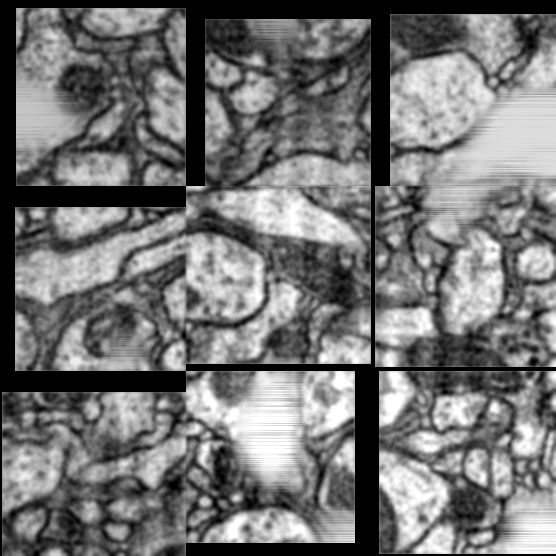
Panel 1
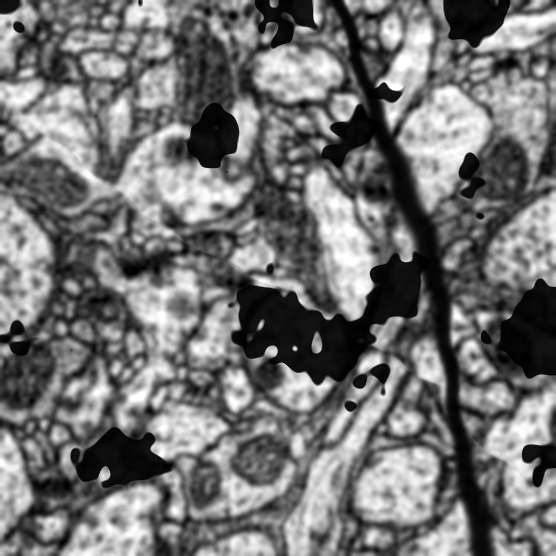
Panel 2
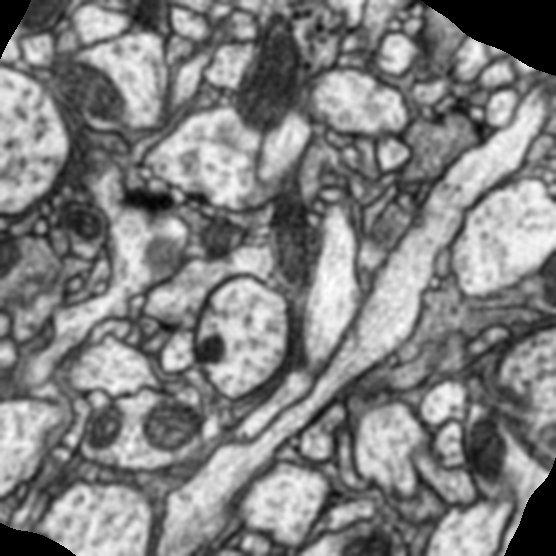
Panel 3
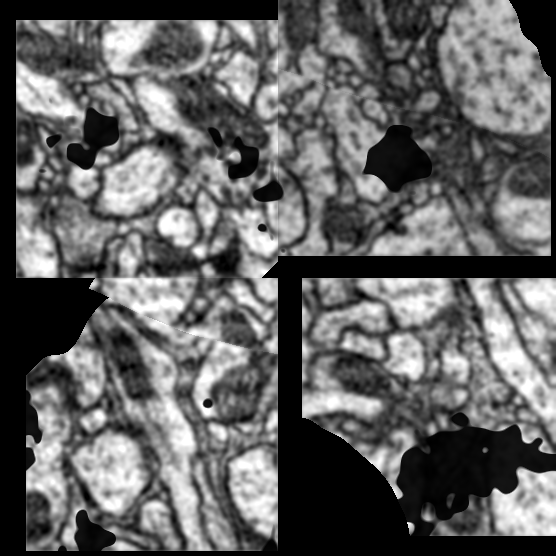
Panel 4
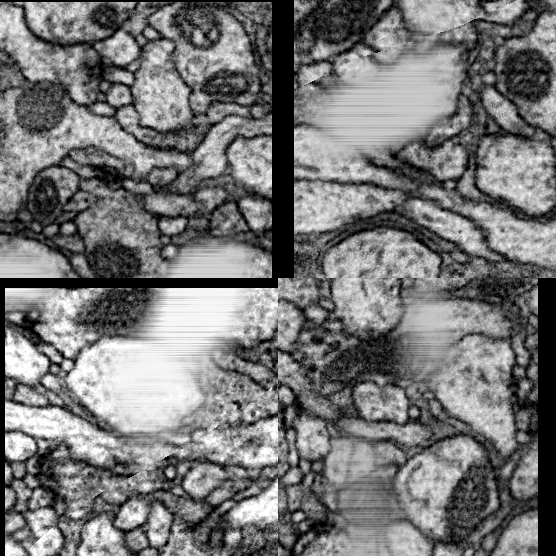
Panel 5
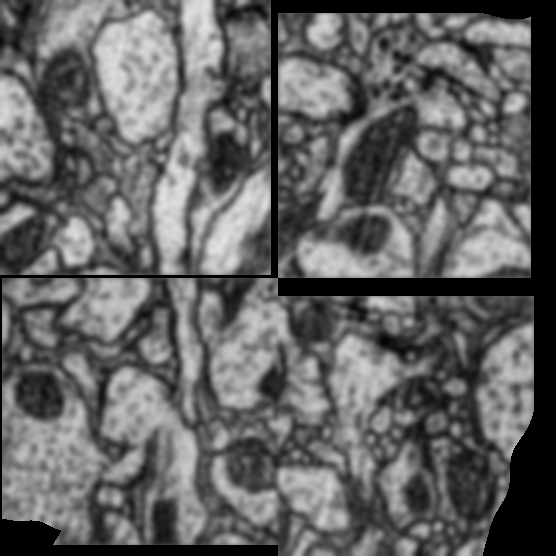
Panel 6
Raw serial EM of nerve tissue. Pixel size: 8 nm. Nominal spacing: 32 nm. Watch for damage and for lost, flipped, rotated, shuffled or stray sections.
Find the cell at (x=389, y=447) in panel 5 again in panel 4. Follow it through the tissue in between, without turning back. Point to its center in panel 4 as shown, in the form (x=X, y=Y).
(x=277, y=34)

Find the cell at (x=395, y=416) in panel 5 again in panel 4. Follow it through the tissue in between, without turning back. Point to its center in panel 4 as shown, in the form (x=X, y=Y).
(x=240, y=73)

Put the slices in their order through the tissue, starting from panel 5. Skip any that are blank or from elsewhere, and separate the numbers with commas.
5, 1, 3, 2, 6, 4

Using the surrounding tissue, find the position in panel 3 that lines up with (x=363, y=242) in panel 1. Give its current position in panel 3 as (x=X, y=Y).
(x=341, y=213)

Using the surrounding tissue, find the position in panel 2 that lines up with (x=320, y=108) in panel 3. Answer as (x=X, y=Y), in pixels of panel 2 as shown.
(x=260, y=91)

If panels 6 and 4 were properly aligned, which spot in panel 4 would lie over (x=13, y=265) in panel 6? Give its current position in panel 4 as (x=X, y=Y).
(x=341, y=358)

